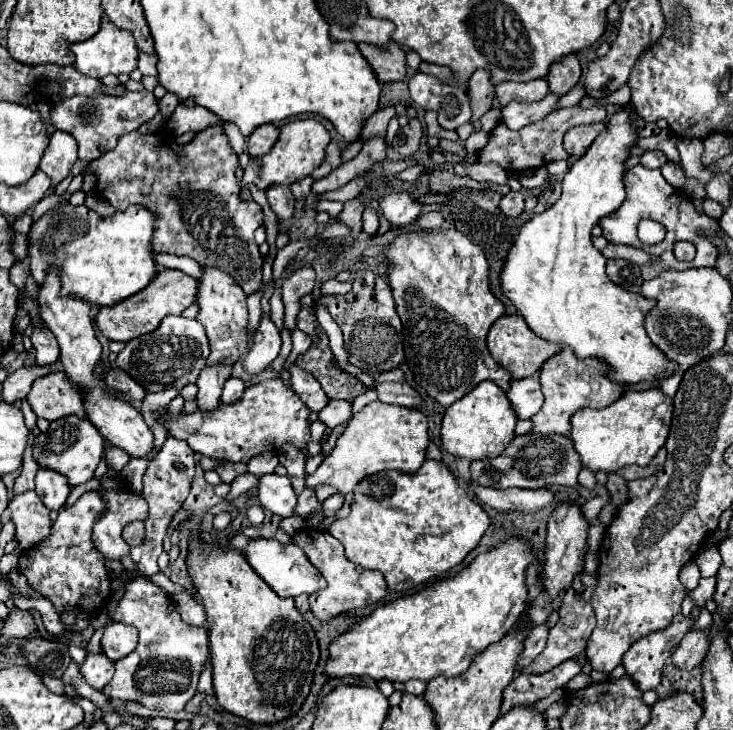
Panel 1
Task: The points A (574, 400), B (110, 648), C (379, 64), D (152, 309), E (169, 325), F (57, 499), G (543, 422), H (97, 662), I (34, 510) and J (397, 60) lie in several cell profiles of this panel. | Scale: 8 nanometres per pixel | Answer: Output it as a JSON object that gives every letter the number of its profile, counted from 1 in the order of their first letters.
{"A":1,"B":2,"C":3,"D":4,"E":5,"F":6,"G":1,"H":7,"I":8,"J":3}

